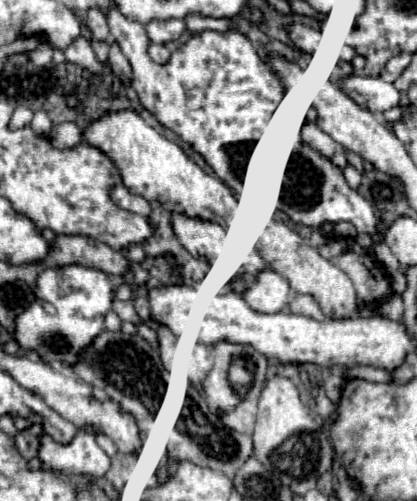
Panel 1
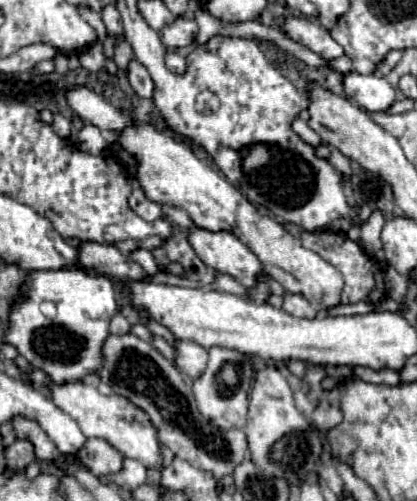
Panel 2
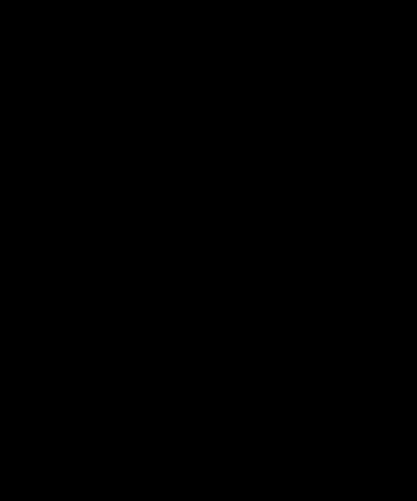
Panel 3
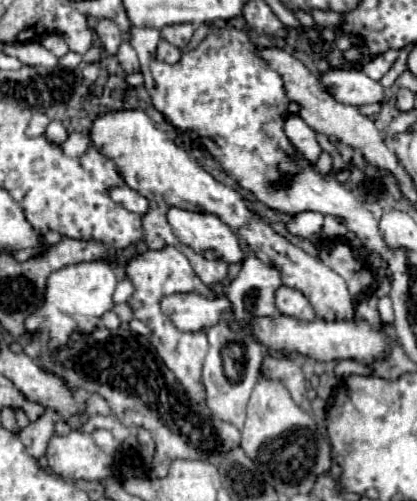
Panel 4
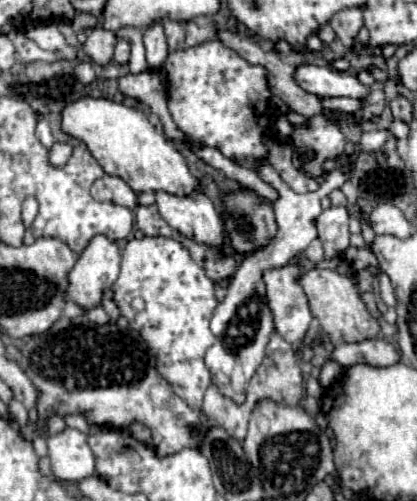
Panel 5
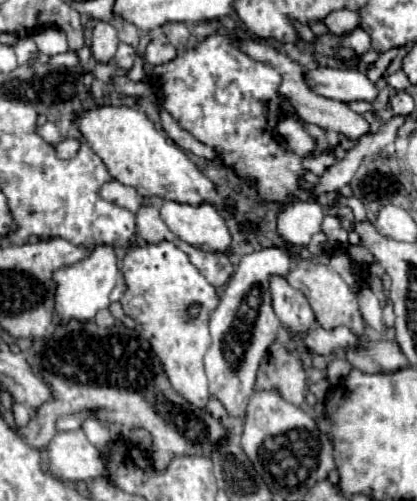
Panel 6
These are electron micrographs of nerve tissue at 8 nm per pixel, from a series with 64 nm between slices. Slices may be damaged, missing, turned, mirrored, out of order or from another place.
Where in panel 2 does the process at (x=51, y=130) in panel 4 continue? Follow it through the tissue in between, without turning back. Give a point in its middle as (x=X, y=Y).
(x=63, y=128)

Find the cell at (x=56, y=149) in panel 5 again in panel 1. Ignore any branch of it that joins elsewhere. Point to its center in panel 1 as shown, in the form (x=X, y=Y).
(x=65, y=136)

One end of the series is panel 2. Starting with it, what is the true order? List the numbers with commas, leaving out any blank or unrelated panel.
2, 1, 4, 6, 5

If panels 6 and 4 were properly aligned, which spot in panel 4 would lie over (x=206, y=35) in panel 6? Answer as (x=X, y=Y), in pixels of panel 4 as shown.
(x=206, y=35)

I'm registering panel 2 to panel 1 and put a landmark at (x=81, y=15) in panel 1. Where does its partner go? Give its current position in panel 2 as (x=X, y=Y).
(x=96, y=20)

